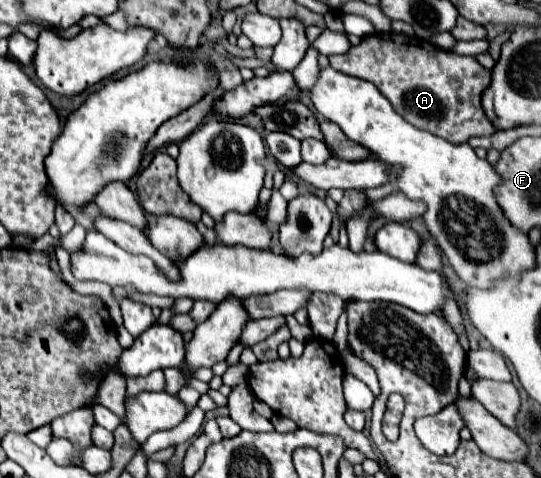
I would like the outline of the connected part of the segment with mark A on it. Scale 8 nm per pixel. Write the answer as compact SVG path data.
M388 32L366 36L346 54L330 56L330 66L372 82L406 122L448 142L462 144L474 136L496 132L480 104L484 90L492 82L492 72L478 64L474 56L460 56L414 36Z

